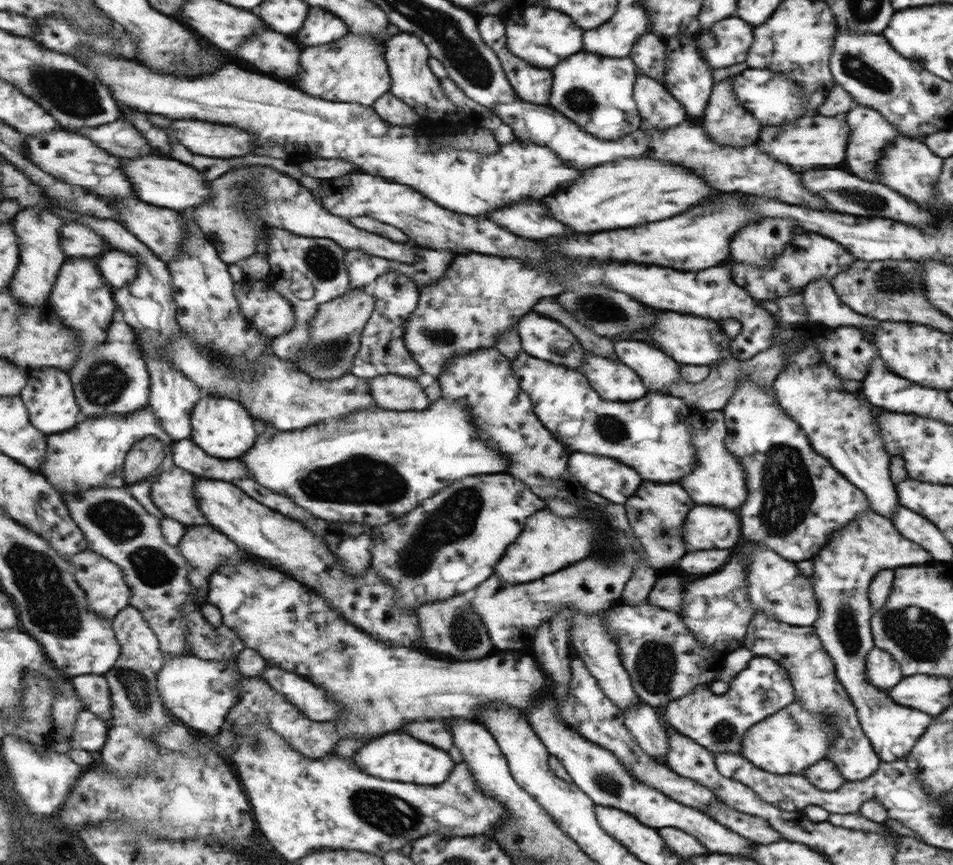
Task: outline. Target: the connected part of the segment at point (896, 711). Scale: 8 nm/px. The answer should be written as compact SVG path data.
M871 511L855 515L847 526L841 527L839 532L835 531L827 542L810 559L813 572L809 577L818 605L818 618L811 628L817 633L822 648L833 658L834 672L857 709L858 723L879 760L903 760L934 717L895 704L886 689L872 685L867 678L866 659L875 647L870 628L873 611L870 608L869 586L870 580L883 569L932 563L932 556L923 547L907 540L891 520Z

